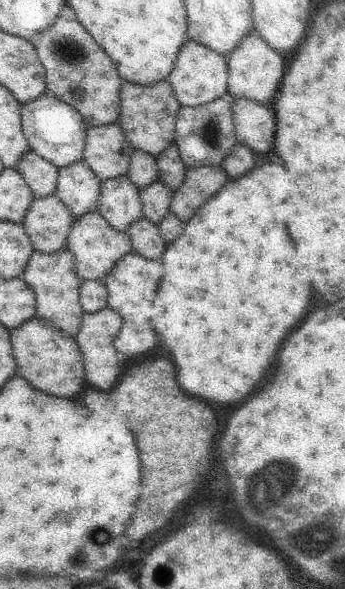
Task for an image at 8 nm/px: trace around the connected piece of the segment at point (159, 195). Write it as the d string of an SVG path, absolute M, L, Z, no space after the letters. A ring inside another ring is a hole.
M160 179L152 181L152 185L148 183L148 187L140 189L139 196L146 219L158 226L160 221L168 215L174 194L175 191L168 185L164 185L164 181L160 181Z

